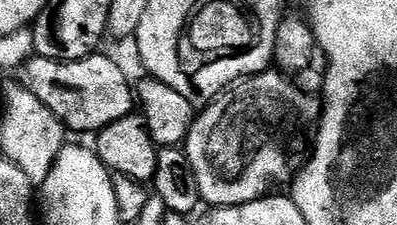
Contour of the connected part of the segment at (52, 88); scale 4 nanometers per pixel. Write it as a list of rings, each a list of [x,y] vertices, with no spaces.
[[[34,55],[20,70],[19,81],[65,124],[66,130],[93,135],[130,116],[135,109],[131,81],[129,85],[124,71],[111,58],[101,56],[84,57],[82,61],[52,61]]]

